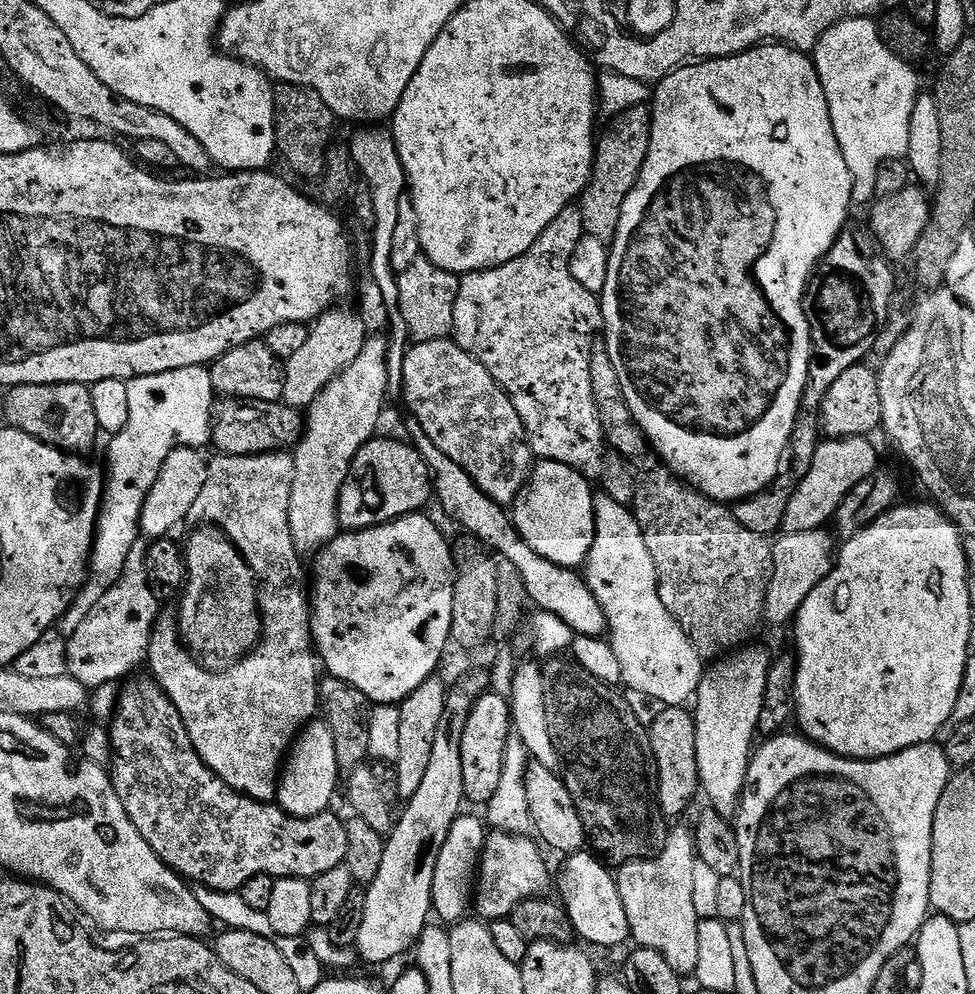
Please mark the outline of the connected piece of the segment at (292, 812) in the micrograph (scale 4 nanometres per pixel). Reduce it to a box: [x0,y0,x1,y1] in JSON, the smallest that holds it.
[276,718,342,816]

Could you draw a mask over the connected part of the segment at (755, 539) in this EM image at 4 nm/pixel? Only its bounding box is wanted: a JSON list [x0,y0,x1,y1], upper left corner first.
[634,466,774,658]

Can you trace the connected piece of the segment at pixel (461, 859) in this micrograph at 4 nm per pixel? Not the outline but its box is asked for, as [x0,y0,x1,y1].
[432,814,486,926]

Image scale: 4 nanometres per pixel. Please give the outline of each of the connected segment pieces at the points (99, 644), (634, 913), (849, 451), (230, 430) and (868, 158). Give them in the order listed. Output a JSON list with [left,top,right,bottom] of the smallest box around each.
[[67,541,160,725],[616,828,698,978],[782,436,876,533],[212,398,305,456],[814,16,921,181]]

